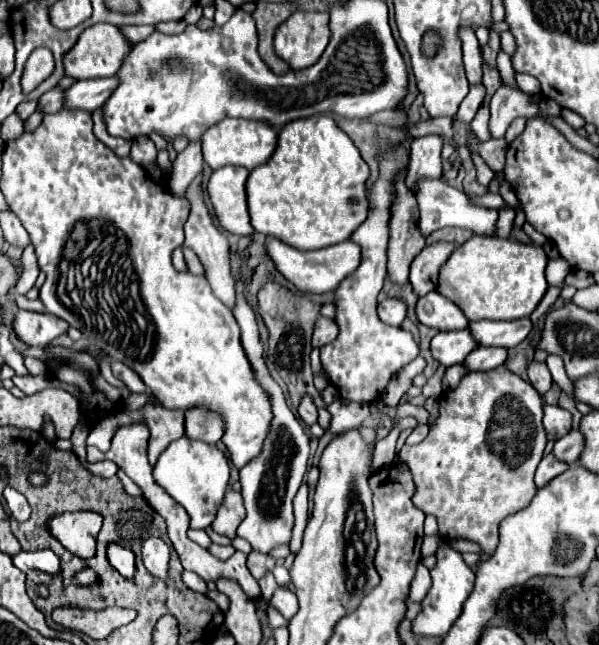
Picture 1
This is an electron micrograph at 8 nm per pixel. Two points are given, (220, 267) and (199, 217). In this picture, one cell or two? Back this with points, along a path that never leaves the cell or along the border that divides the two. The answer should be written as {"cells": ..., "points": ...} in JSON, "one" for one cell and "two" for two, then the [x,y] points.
{"cells":"one","points":[[207,243]]}

